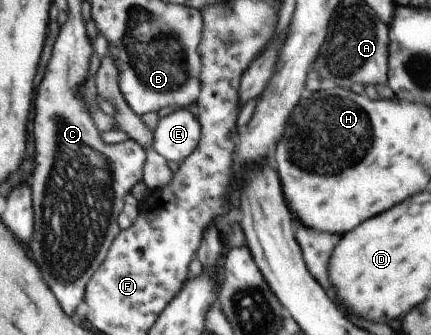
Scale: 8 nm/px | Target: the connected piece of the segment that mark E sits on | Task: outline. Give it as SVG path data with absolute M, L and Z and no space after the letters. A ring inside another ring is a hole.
M180 108L158 121L154 133L154 149L168 161L181 164L198 149L201 131L199 116L187 108Z

